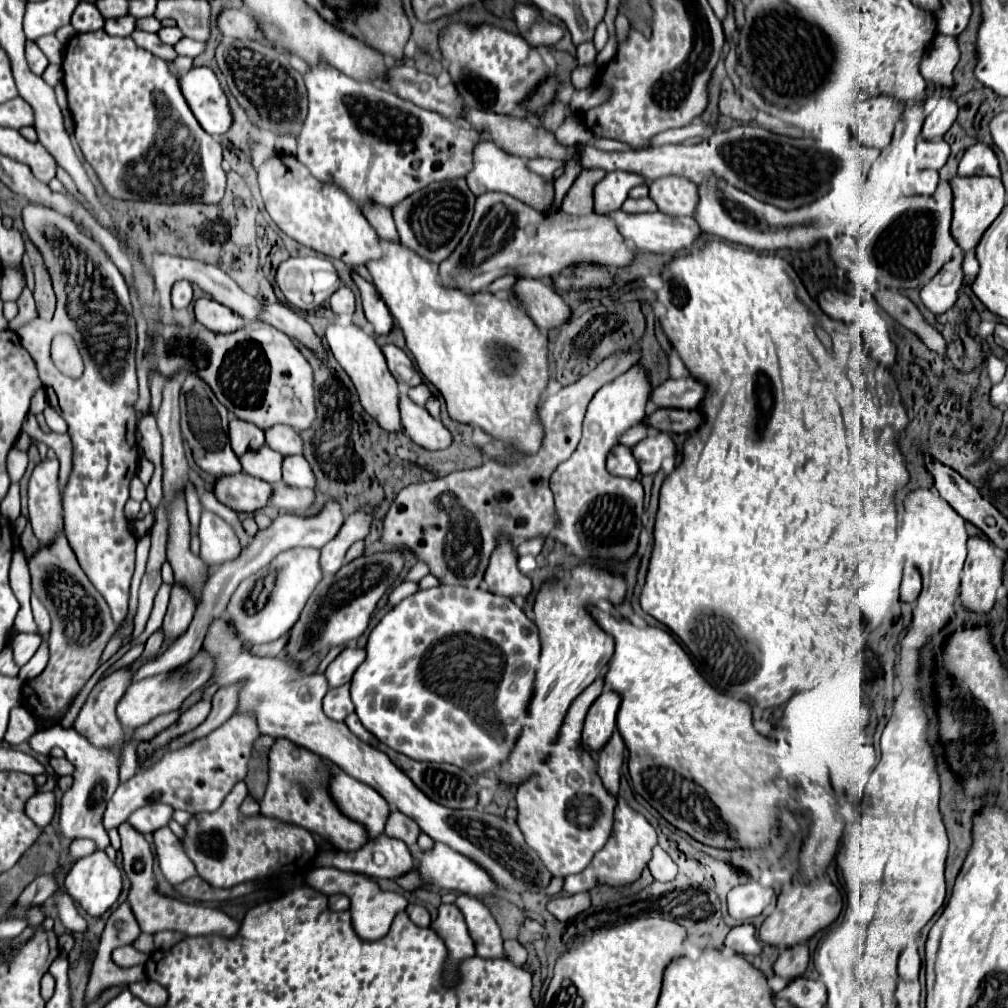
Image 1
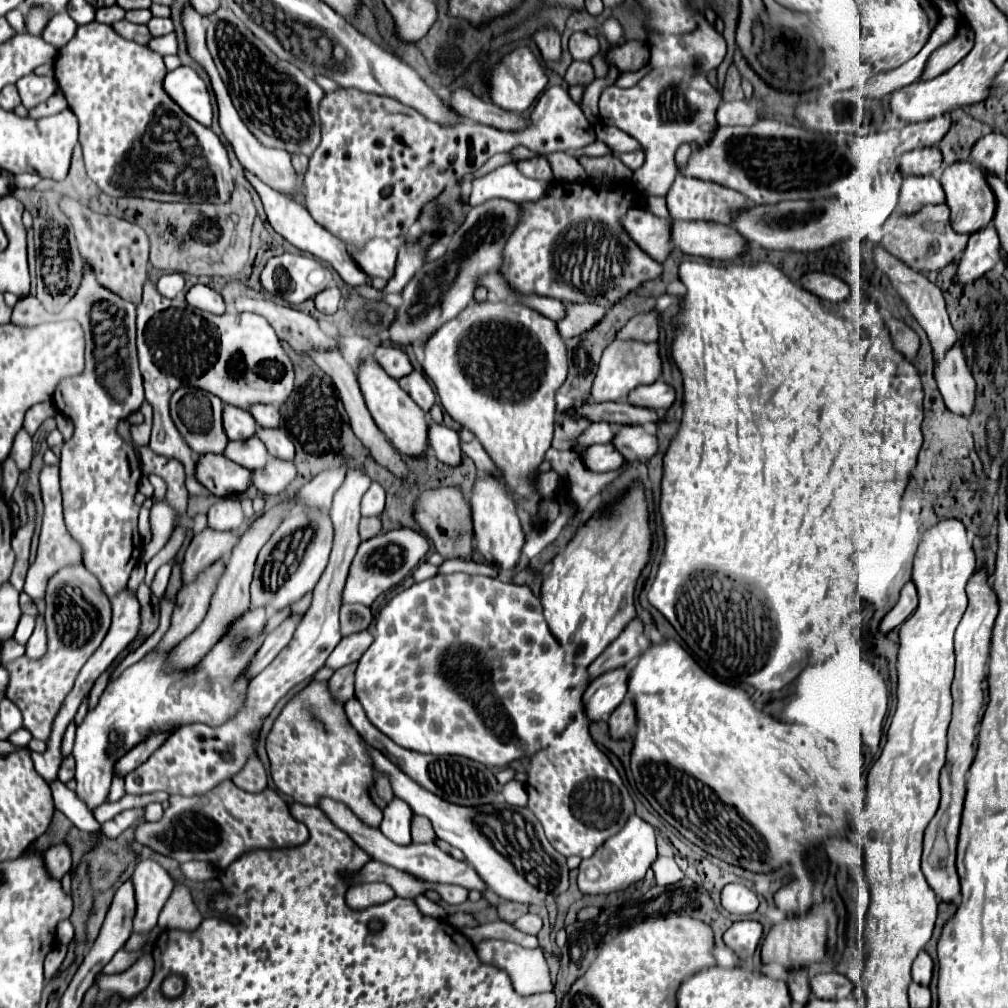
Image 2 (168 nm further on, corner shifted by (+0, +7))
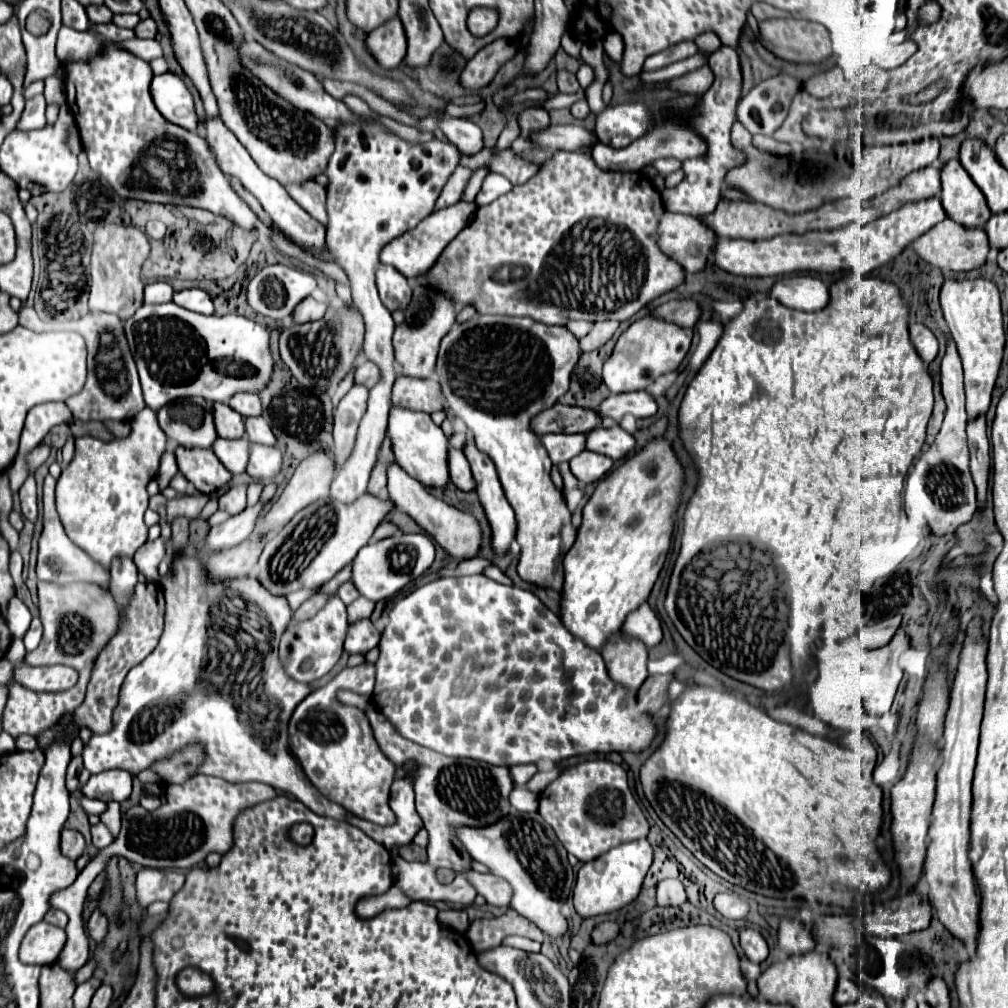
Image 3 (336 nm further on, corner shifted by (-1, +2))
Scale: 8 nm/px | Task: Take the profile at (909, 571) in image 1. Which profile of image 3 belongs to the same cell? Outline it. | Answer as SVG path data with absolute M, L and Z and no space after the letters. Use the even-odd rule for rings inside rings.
M900 616L882 620L874 626L868 626L860 632L860 648L870 650L870 648L880 648L886 646L890 642L890 638L896 634L896 630L900 628Z

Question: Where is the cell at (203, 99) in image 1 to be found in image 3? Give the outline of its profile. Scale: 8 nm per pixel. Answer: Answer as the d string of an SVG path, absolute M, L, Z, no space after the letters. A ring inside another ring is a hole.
M170 72L154 76L150 82L150 96L154 100L154 106L168 122L196 132L198 116L194 112L192 94L182 78Z

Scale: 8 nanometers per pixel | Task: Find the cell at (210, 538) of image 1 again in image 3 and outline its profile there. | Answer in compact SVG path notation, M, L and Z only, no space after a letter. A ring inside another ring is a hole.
M238 484L224 492L220 496L220 510L226 510L228 514L242 512L242 508L246 508L246 488L246 484Z

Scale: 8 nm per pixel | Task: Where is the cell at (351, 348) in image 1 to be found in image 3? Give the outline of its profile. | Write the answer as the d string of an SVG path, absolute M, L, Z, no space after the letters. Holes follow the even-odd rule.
M392 408L388 420L388 434L394 444L394 454L398 466L406 470L412 478L430 488L444 488L450 482L448 470L448 438L424 412L412 412L404 408Z

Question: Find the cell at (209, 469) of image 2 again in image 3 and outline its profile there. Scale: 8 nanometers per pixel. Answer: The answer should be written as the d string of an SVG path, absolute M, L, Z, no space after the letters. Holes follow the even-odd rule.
M178 446L174 454L176 454L178 470L186 476L188 482L196 486L196 490L204 494L222 488L232 478L232 474L220 464L220 460L214 456L212 450Z

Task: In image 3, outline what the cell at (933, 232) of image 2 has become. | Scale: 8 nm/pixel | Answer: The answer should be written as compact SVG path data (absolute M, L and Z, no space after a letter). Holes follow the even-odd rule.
M944 218L934 228L930 228L928 234L924 234L924 238L918 238L918 242L914 242L912 248L918 252L918 256L924 262L938 266L942 270L954 270L954 272L962 272L962 270L968 272L984 266L990 252L988 234L982 228L966 228L966 226L960 226L958 222L952 222L952 218Z

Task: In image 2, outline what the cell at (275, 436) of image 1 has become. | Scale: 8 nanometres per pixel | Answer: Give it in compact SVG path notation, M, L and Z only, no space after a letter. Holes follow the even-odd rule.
M253 405L253 409L249 409L249 413L255 417L259 427L267 427L267 429L277 429L281 423L281 415L279 409L273 405Z

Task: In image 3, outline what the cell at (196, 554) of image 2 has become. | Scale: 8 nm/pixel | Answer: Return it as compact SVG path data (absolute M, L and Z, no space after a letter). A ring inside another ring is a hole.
M256 502L254 506L248 506L246 510L242 510L240 514L230 516L224 524L214 526L206 538L206 548L210 552L218 552L218 550L232 548L232 546L244 542L252 534L254 524L256 524L260 512L264 510L264 506L266 506L266 502Z

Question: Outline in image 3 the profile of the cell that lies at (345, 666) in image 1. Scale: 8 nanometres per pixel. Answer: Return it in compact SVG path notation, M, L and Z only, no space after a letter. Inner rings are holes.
M362 618L348 626L344 650L350 654L366 654L380 642L380 632L374 628L374 624L368 618Z

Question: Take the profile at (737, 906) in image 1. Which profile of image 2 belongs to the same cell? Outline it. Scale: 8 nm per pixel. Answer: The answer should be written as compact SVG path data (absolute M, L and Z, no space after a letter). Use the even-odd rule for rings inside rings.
M741 883L725 885L721 891L721 905L735 915L749 915L755 913L759 907L759 897Z

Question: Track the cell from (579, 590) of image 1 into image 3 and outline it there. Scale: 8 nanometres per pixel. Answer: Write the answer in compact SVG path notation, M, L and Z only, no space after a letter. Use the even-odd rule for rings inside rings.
M662 436L650 440L640 452L622 462L594 490L584 506L584 518L578 528L574 546L564 556L564 590L562 590L562 622L580 636L590 648L600 650L602 644L622 628L626 614L638 608L652 592L664 566L674 532L674 514L684 492L684 468L678 462L670 442Z

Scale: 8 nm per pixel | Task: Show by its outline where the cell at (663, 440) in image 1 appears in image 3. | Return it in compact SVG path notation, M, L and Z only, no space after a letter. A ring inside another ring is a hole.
M620 426L594 428L586 432L586 450L610 456L612 460L622 460L634 450L634 438Z

